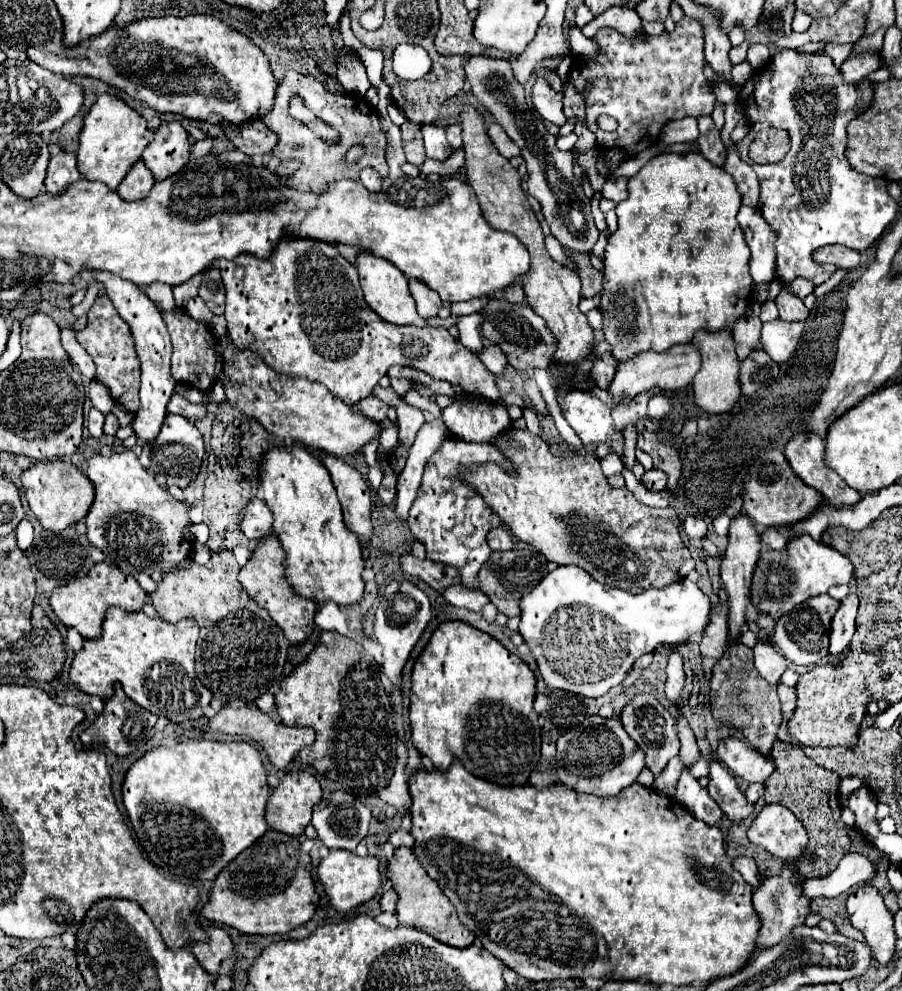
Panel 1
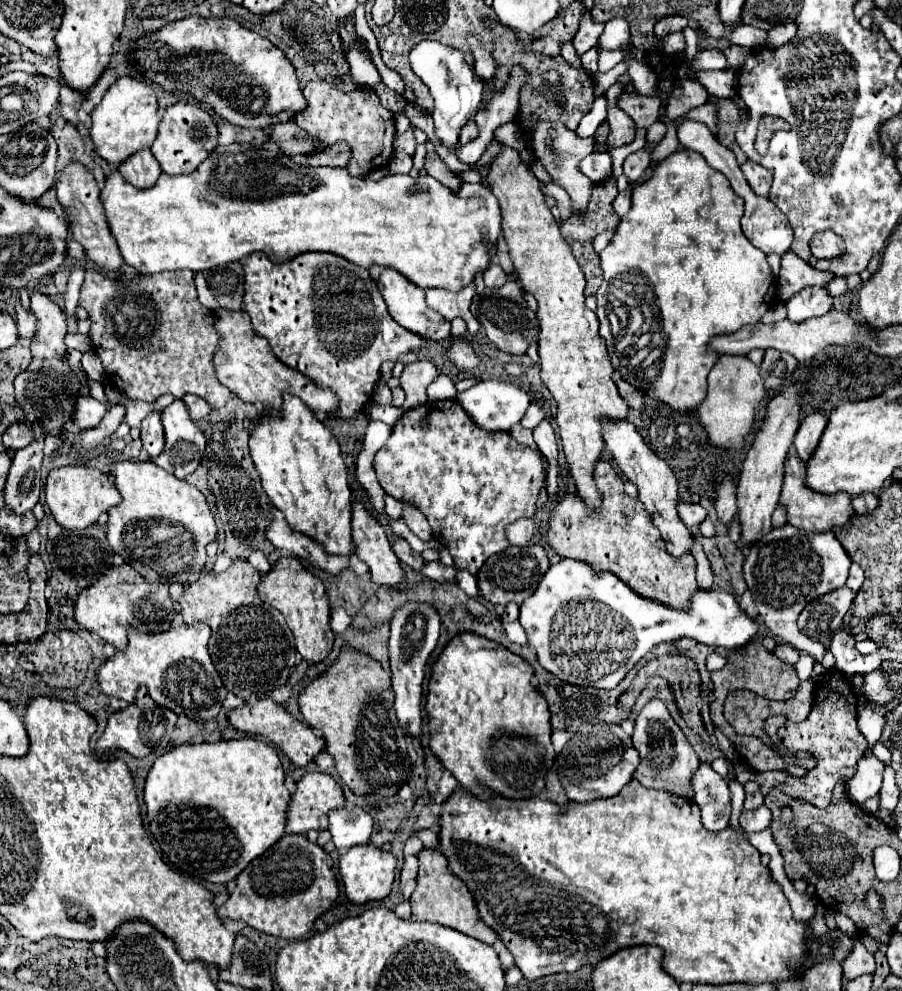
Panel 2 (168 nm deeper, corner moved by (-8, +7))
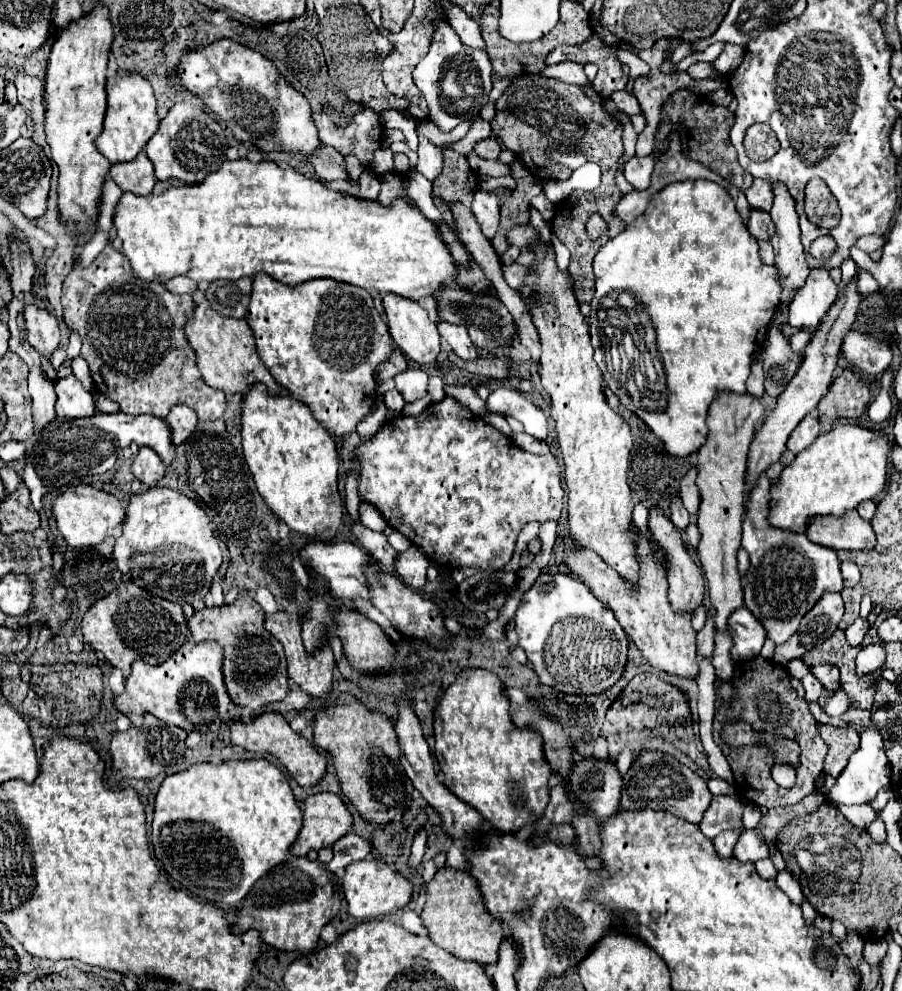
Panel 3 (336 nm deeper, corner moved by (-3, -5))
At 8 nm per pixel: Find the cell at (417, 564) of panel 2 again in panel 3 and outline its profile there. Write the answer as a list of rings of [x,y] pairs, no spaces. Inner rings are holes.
[[[351,522],[351,532],[369,550],[369,554],[375,562],[379,562],[385,570],[393,570],[393,560],[395,560],[397,552],[391,548],[385,534],[373,532],[367,526],[363,526],[361,522]]]

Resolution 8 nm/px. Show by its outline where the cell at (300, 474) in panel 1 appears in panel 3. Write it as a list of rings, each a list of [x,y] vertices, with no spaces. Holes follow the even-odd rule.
[[[257,382],[251,390],[247,390],[247,394],[243,394],[241,400],[241,438],[247,466],[269,508],[299,534],[307,534],[317,540],[333,540],[343,518],[341,496],[337,490],[339,456],[333,436],[313,418],[311,410],[287,392],[269,394],[269,390]]]

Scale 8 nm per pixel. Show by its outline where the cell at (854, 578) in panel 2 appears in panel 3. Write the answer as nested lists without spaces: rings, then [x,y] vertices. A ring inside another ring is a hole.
[[[843,560],[843,562],[841,562],[841,574],[843,574],[845,586],[855,586],[855,584],[859,584],[859,568],[855,566],[855,562]]]

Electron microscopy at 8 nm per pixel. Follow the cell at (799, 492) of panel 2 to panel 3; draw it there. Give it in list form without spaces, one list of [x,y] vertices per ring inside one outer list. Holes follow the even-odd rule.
[[[847,510],[841,518],[819,516],[807,528],[807,538],[833,550],[871,550],[875,532],[857,510]]]

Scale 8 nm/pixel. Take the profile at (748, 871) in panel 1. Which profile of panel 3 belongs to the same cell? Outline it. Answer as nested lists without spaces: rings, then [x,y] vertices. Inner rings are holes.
[[[765,858],[765,860],[759,860],[757,864],[755,864],[755,868],[757,868],[757,872],[759,872],[759,876],[761,878],[775,878],[777,876],[777,868],[773,866],[773,862],[769,860],[769,858]]]

